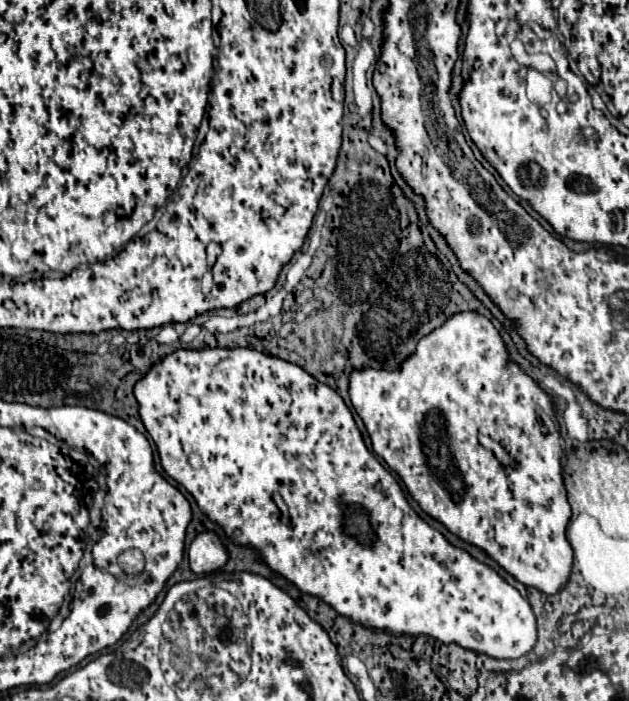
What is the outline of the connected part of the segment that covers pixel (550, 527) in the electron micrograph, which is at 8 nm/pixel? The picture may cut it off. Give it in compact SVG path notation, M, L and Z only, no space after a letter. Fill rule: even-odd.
M463 311L463 313L455 313L455 317L449 317L439 329L433 329L427 337L419 339L415 353L411 353L411 357L407 357L407 361L403 361L403 365L399 367L399 373L389 373L385 369L353 369L353 373L349 377L349 397L351 397L351 403L357 411L357 415L363 419L363 423L367 427L367 433L373 443L373 451L379 457L383 457L385 463L403 479L407 491L411 493L411 497L419 503L419 507L427 515L431 515L435 521L439 521L443 527L447 527L447 531L457 535L461 541L483 549L493 561L497 561L499 567L503 567L507 573L511 573L525 587L533 587L533 589L539 589L541 593L555 595L567 585L571 569L573 569L573 549L565 537L565 529L567 529L567 523L571 517L571 507L567 501L567 489L563 485L563 439L559 433L557 417L555 417L553 397L549 393L545 393L539 387L539 383L533 381L517 363L511 361L501 333L495 329L495 325L485 315L481 315L477 311ZM549 415L555 419L553 423L545 421L545 419L549 419ZM479 435L489 435L497 443L501 443L507 449L507 453L515 459L517 465L511 469L501 467L501 463L495 459L495 455L485 451L477 443Z

